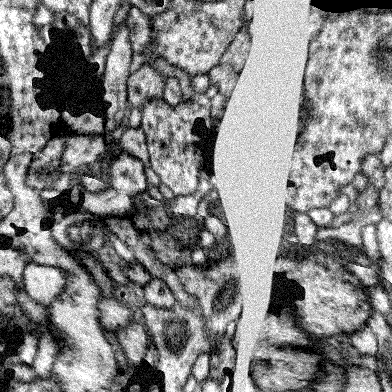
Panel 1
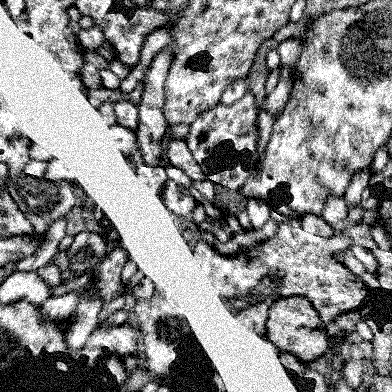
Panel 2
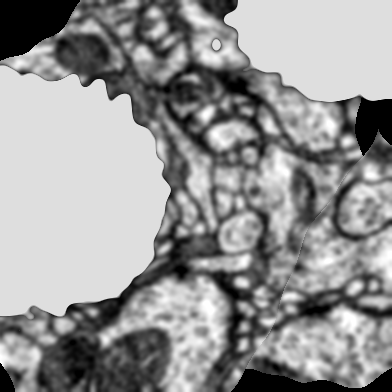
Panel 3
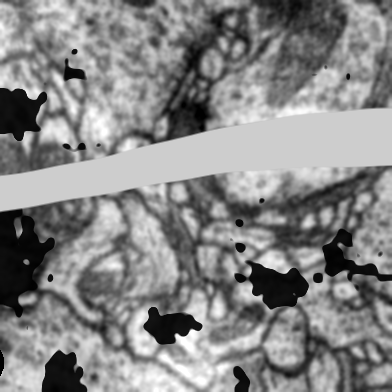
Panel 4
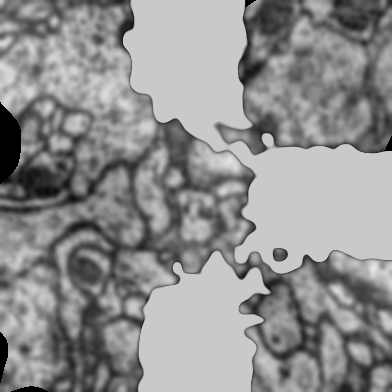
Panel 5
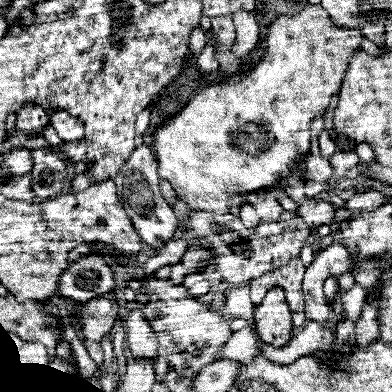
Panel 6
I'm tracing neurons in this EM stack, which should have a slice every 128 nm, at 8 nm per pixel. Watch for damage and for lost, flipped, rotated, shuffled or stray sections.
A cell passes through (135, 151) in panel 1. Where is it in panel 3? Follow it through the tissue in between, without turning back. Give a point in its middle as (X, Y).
(189, 212)

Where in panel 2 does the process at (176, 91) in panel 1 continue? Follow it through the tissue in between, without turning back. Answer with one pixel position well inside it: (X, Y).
(235, 90)

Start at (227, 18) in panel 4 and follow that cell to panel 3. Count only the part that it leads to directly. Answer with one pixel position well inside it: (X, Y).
(64, 325)

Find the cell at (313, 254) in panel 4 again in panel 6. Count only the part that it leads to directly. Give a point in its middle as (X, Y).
(335, 260)

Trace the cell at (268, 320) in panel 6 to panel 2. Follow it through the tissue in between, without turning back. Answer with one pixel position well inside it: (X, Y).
(293, 327)

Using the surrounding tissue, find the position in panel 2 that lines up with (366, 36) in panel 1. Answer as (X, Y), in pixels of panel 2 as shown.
(360, 23)

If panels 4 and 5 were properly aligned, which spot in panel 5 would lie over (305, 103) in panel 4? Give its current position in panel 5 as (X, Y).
(299, 137)

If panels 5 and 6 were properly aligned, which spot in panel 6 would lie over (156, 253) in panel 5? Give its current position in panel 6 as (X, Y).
(163, 256)

